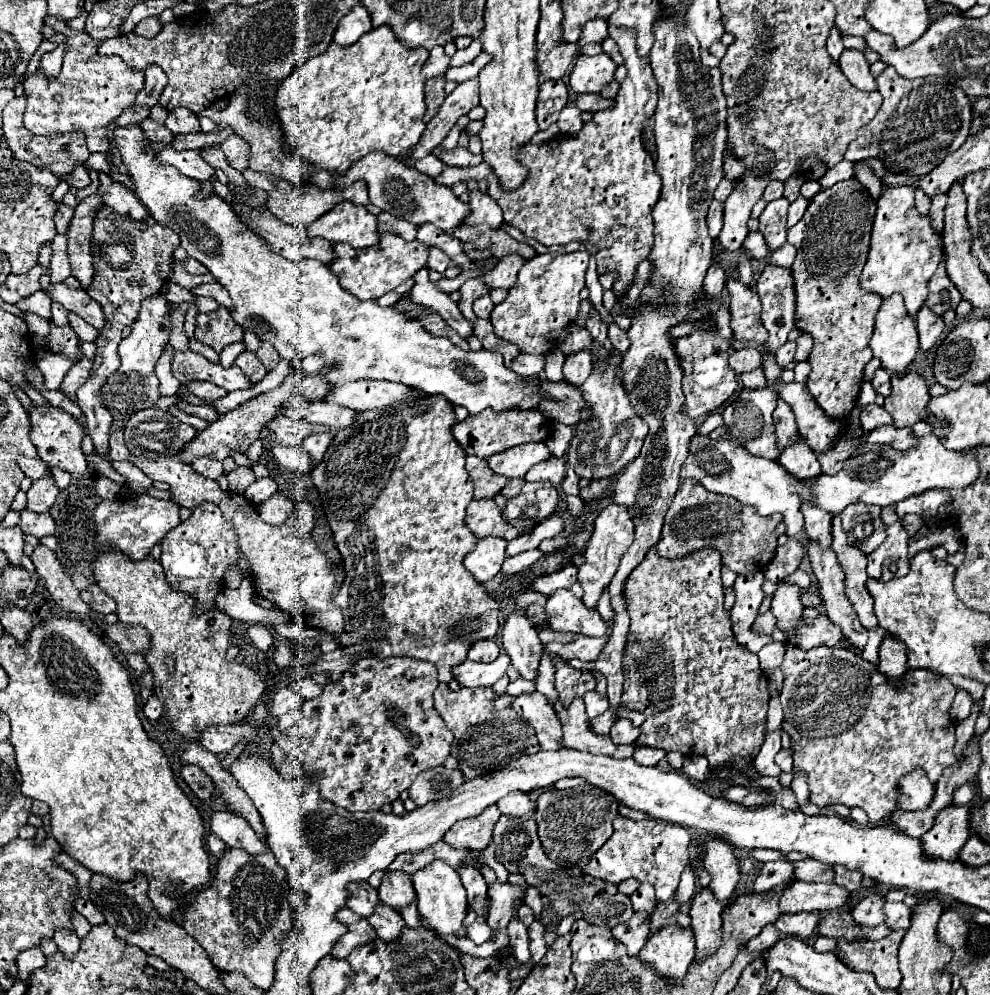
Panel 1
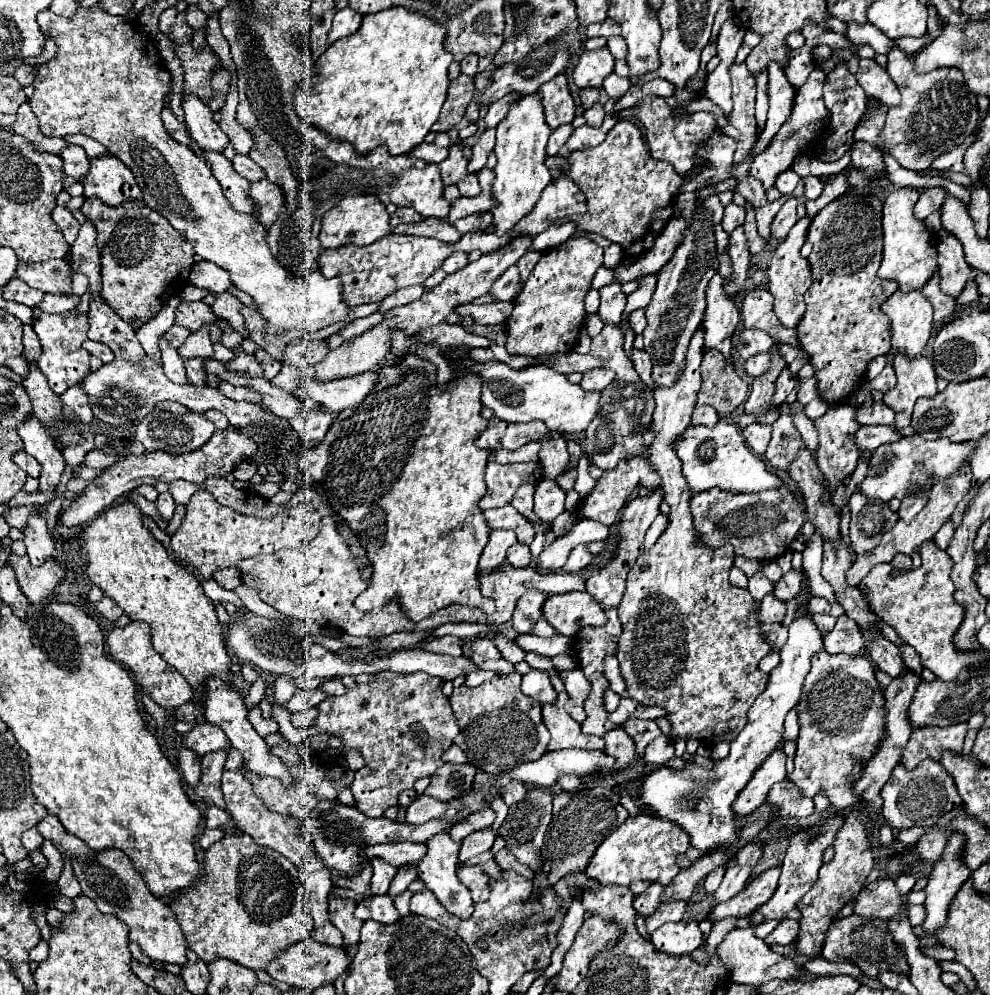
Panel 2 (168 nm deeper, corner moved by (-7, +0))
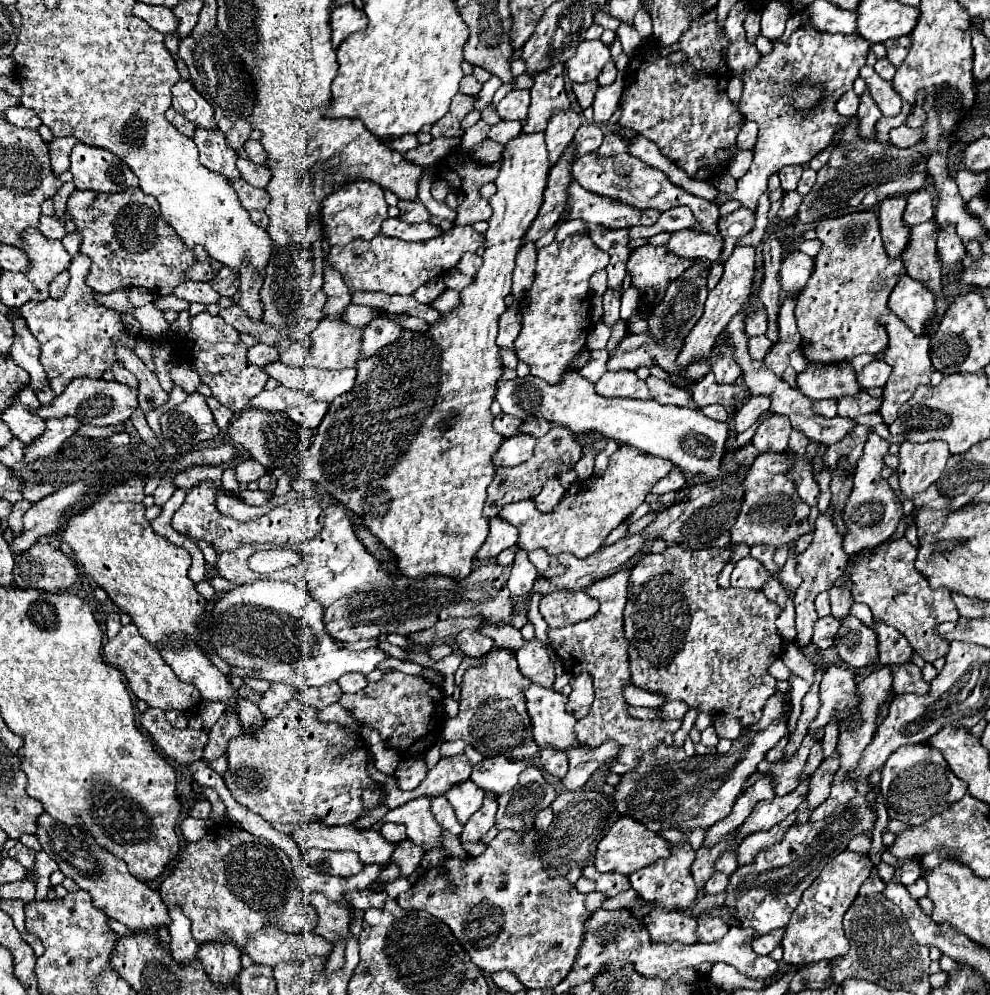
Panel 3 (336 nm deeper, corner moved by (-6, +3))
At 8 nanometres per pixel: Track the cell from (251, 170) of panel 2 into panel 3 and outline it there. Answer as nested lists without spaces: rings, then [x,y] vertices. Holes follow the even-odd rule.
[[[238,158],[236,168],[240,170],[242,178],[246,182],[250,182],[252,186],[256,186],[256,188],[266,188],[266,184],[270,182],[270,170],[264,168],[264,166],[260,166],[260,164],[250,162],[248,158]]]

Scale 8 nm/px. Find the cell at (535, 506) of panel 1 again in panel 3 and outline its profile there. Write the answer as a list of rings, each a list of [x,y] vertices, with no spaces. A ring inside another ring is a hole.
[[[548,480],[548,482],[542,486],[542,492],[534,498],[536,508],[538,508],[540,512],[550,512],[550,510],[554,510],[554,506],[562,500],[564,492],[566,492],[566,490],[560,486],[558,480]]]

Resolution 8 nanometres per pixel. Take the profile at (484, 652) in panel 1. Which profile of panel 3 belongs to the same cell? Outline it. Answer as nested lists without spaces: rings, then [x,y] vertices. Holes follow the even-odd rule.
[[[462,630],[456,636],[456,644],[466,656],[484,656],[494,648],[494,642],[482,636],[478,630]]]

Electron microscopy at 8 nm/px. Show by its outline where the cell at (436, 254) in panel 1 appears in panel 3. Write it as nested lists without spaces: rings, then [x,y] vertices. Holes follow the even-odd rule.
[[[466,252],[460,260],[458,260],[458,266],[456,270],[460,274],[466,274],[466,276],[474,276],[478,272],[478,268],[482,266],[482,258],[478,254],[472,254],[472,252]]]

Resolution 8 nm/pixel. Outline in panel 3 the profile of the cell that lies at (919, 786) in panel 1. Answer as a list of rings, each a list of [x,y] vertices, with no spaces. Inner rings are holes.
[[[912,744],[902,746],[894,754],[890,754],[882,768],[880,792],[884,796],[888,816],[904,822],[908,828],[914,828],[930,820],[932,816],[942,814],[950,804],[964,798],[966,782],[962,782],[954,776],[954,772],[950,772],[940,750],[926,744]]]

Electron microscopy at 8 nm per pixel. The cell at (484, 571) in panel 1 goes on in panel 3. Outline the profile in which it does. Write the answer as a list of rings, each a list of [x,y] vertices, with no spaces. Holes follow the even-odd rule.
[[[490,518],[490,534],[488,534],[484,546],[478,550],[476,558],[480,562],[494,560],[496,554],[514,546],[516,540],[518,540],[518,530],[512,524],[508,524],[506,520],[500,520],[500,518]]]

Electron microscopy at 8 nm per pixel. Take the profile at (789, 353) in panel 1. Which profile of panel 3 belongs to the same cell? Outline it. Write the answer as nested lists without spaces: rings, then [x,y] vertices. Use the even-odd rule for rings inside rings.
[[[750,396],[750,400],[736,412],[736,432],[744,432],[762,412],[766,412],[770,408],[770,398],[766,396]]]

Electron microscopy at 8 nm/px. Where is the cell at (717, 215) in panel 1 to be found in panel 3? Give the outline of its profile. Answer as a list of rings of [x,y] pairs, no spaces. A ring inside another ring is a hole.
[[[738,208],[736,212],[722,216],[718,222],[718,228],[724,238],[724,248],[722,248],[722,252],[724,252],[722,262],[724,262],[730,254],[730,250],[734,248],[734,244],[754,228],[754,212],[748,208]]]

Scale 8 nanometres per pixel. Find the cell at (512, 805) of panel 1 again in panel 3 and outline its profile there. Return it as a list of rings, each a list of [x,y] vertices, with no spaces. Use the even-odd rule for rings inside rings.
[[[496,756],[482,760],[478,766],[474,766],[470,778],[486,792],[504,794],[506,790],[512,790],[518,782],[518,774],[526,768],[524,762],[512,762],[508,758]]]

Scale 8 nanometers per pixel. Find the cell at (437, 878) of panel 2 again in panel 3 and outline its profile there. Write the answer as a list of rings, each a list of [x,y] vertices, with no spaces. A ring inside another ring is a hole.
[[[420,796],[394,810],[388,810],[388,814],[380,822],[394,822],[394,820],[402,822],[406,826],[408,840],[424,850],[424,858],[420,866],[424,870],[440,868],[440,874],[444,878],[446,870],[442,870],[442,862],[446,862],[448,858],[442,846],[444,828],[436,822],[434,814],[430,812],[430,798]]]

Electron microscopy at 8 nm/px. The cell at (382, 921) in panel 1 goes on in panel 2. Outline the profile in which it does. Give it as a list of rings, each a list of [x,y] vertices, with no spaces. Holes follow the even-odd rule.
[[[367,895],[363,901],[355,907],[353,913],[357,919],[373,919],[379,923],[395,923],[399,921],[399,913],[393,907],[393,899],[389,895]]]

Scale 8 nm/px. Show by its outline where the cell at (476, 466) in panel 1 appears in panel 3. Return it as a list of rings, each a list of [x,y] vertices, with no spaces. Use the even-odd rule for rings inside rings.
[[[554,426],[544,438],[538,440],[538,450],[534,452],[534,456],[514,468],[496,468],[494,480],[488,486],[488,498],[484,504],[484,516],[486,518],[494,518],[498,516],[498,510],[504,504],[510,502],[518,502],[518,500],[530,500],[536,498],[536,494],[542,490],[544,482],[550,478],[558,478],[562,472],[568,472],[582,456],[582,448],[576,442],[574,434],[570,430],[566,430],[564,426]]]

